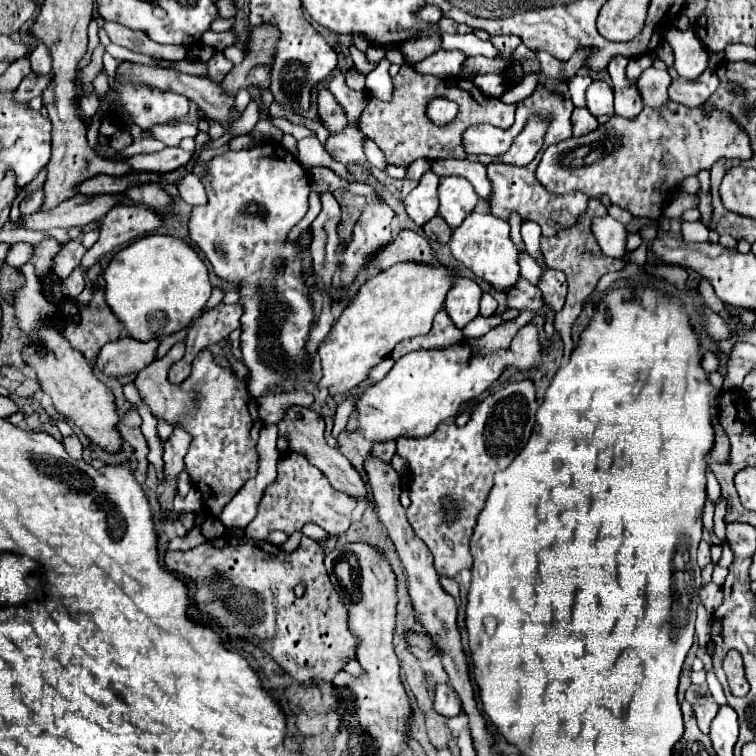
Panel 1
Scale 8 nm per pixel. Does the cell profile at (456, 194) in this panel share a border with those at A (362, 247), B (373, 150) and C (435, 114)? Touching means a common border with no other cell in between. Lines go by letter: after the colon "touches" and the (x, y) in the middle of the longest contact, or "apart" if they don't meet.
A: apart
B: apart
C: apart

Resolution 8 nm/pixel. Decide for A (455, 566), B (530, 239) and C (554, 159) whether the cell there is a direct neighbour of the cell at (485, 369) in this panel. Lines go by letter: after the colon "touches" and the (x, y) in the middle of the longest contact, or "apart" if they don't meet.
A: touches (425, 436)
B: apart
C: apart

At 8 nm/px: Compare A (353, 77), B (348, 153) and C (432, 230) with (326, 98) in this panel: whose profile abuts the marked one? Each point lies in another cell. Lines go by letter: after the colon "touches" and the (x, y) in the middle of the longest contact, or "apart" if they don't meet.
A: apart
B: touches (340, 131)
C: apart

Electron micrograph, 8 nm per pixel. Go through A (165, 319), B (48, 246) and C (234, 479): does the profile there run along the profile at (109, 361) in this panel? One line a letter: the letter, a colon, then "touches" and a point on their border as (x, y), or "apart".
A: touches (139, 340)
B: apart
C: touches (144, 367)

